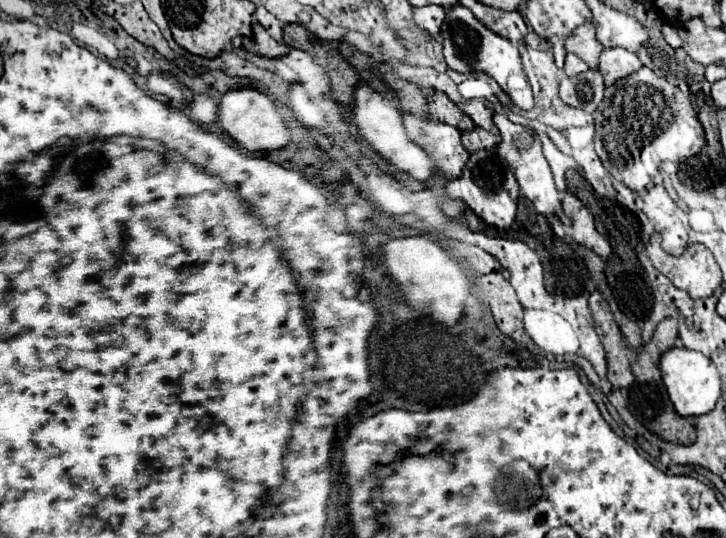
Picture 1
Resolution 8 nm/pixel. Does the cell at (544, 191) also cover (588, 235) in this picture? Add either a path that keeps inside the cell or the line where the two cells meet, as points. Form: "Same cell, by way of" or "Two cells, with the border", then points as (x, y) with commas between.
Two cells, with the border (552, 217), (558, 217), (565, 225), (571, 224), (571, 220), (568, 218), (568, 216), (566, 216), (566, 214), (564, 214), (562, 202)

